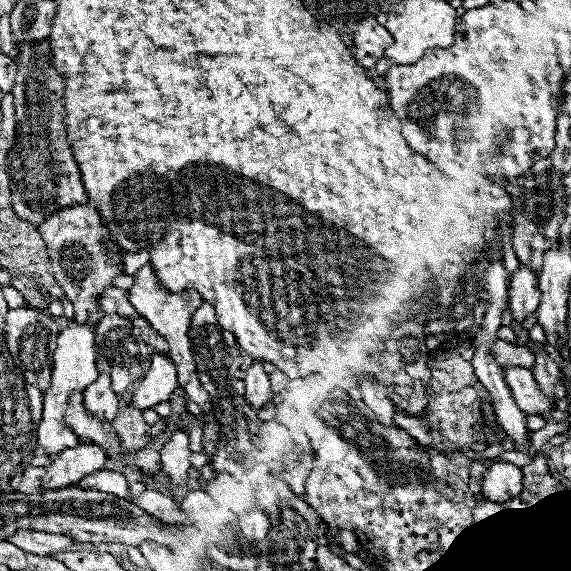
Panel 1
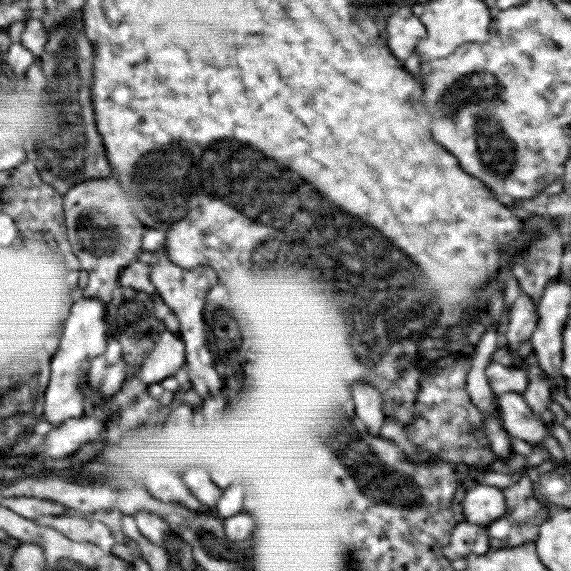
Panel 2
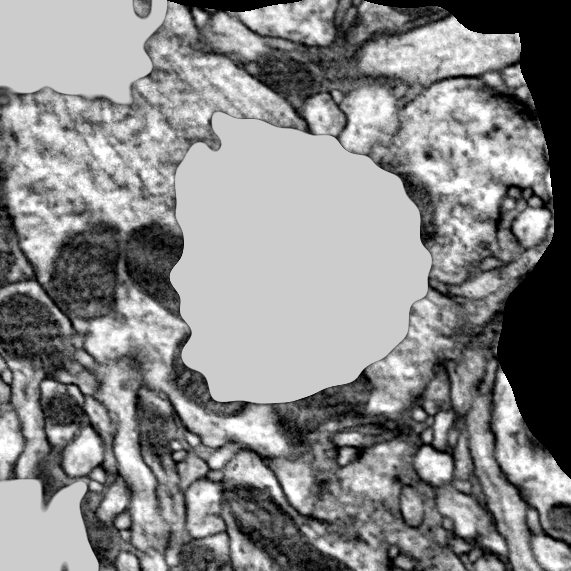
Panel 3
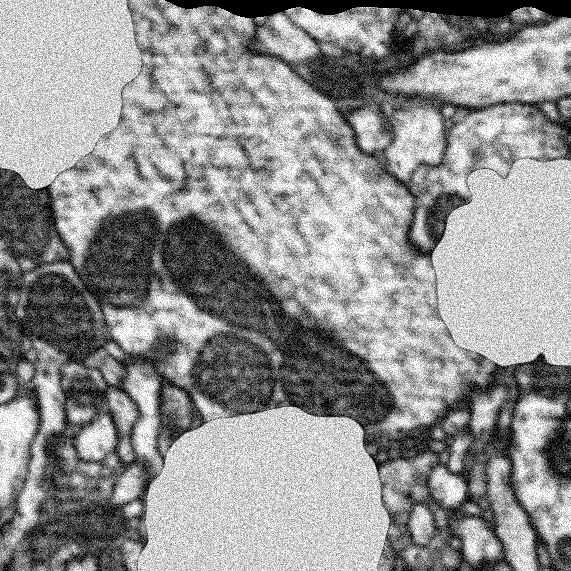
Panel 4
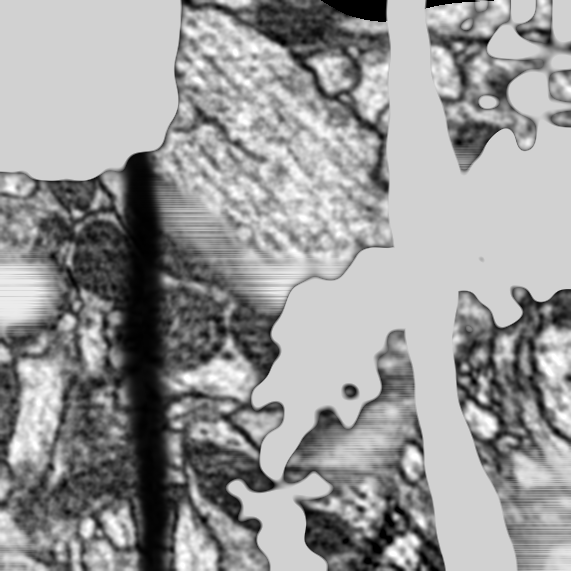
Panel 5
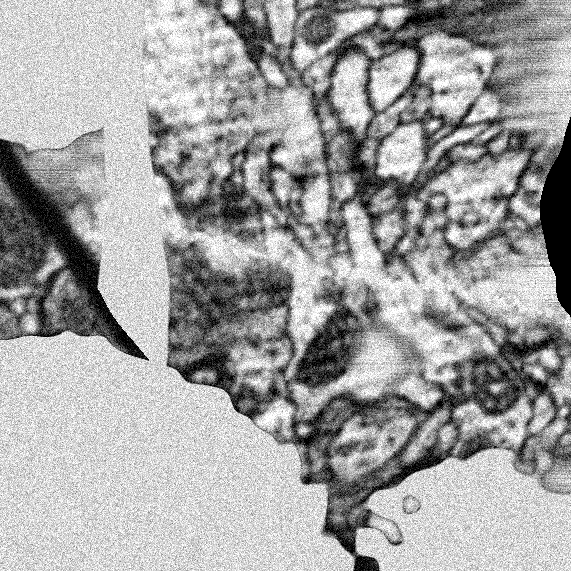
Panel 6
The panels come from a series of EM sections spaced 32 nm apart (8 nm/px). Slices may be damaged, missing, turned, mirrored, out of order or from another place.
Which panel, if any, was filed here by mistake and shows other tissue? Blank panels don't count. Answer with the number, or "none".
6

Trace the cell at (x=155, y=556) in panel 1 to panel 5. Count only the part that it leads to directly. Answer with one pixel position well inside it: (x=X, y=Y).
(x=114, y=517)

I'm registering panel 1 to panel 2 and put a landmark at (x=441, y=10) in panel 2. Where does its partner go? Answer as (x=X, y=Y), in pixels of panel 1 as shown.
(x=405, y=16)

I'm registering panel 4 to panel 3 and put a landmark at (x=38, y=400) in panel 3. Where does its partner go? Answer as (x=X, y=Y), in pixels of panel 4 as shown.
(x=60, y=381)

